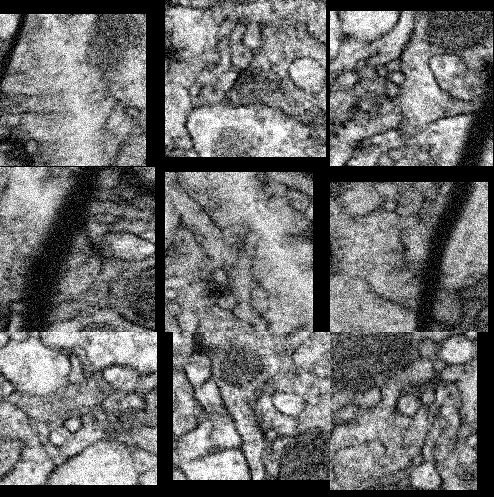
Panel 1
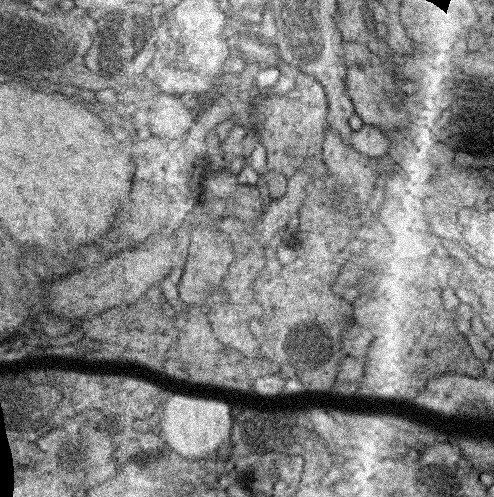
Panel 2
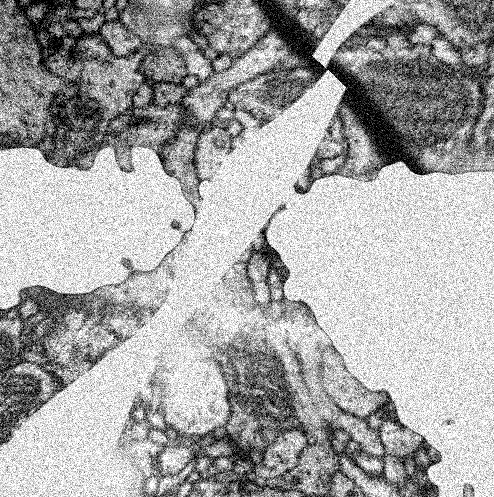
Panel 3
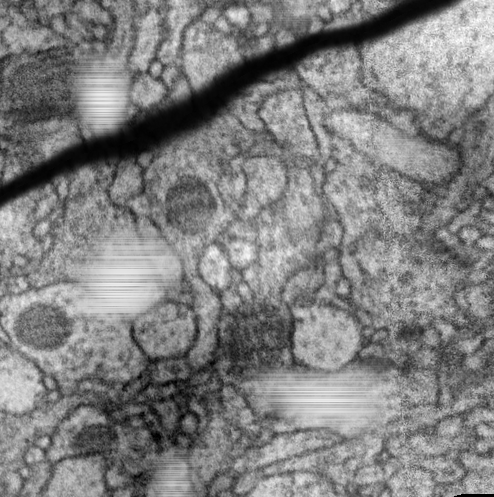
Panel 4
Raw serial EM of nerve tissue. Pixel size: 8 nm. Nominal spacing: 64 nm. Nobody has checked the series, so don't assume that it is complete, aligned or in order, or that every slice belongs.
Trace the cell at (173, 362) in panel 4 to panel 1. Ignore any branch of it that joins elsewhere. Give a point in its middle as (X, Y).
(352, 51)

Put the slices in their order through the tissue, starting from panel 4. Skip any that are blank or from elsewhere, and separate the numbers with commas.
4, 2, 1, 3

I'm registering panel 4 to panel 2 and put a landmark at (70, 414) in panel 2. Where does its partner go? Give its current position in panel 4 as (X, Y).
(447, 315)

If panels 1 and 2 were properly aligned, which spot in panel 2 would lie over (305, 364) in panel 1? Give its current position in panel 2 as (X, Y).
(247, 350)

